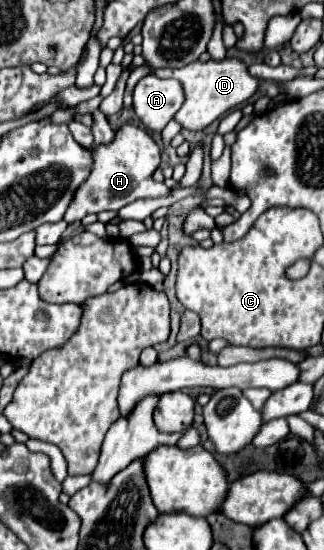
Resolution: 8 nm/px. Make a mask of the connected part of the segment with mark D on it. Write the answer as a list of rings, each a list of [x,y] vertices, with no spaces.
[[[226,58],[222,62],[194,62],[184,68],[174,68],[174,70],[164,70],[170,72],[168,78],[182,80],[184,88],[184,104],[174,116],[174,120],[186,128],[186,130],[202,130],[208,124],[212,124],[216,118],[226,114],[230,108],[246,102],[258,88],[258,80],[252,78],[246,70],[246,64],[242,64],[236,58]]]

